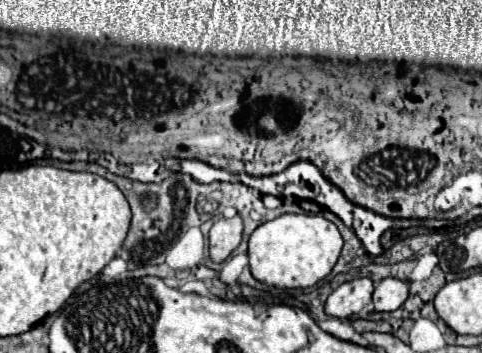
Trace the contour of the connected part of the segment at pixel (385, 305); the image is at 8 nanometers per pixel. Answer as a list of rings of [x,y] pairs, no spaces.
[[[383,278],[381,282],[375,284],[375,292],[373,292],[375,310],[393,312],[407,300],[407,294],[409,294],[407,282],[395,278]]]

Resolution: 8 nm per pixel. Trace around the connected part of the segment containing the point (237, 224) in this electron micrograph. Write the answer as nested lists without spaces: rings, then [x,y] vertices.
[[[241,216],[233,218],[219,218],[209,232],[209,244],[211,244],[211,260],[223,262],[241,242],[243,234],[243,220]]]

